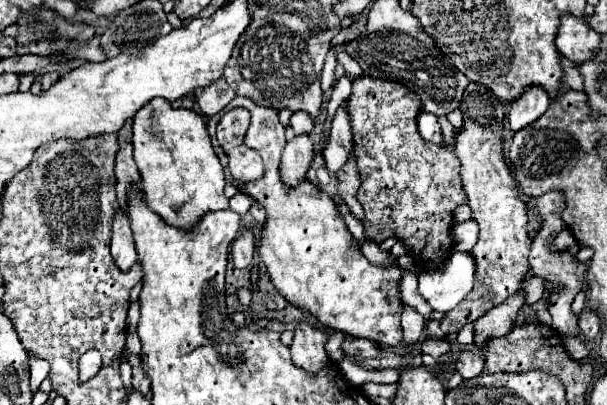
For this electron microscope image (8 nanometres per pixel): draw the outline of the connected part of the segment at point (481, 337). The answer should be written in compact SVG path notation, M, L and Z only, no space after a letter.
M524 282L520 286L520 290L510 296L506 302L502 302L500 306L494 306L490 312L486 312L480 320L476 320L476 344L484 346L490 338L496 336L504 336L506 332L510 332L518 310L524 306Z

